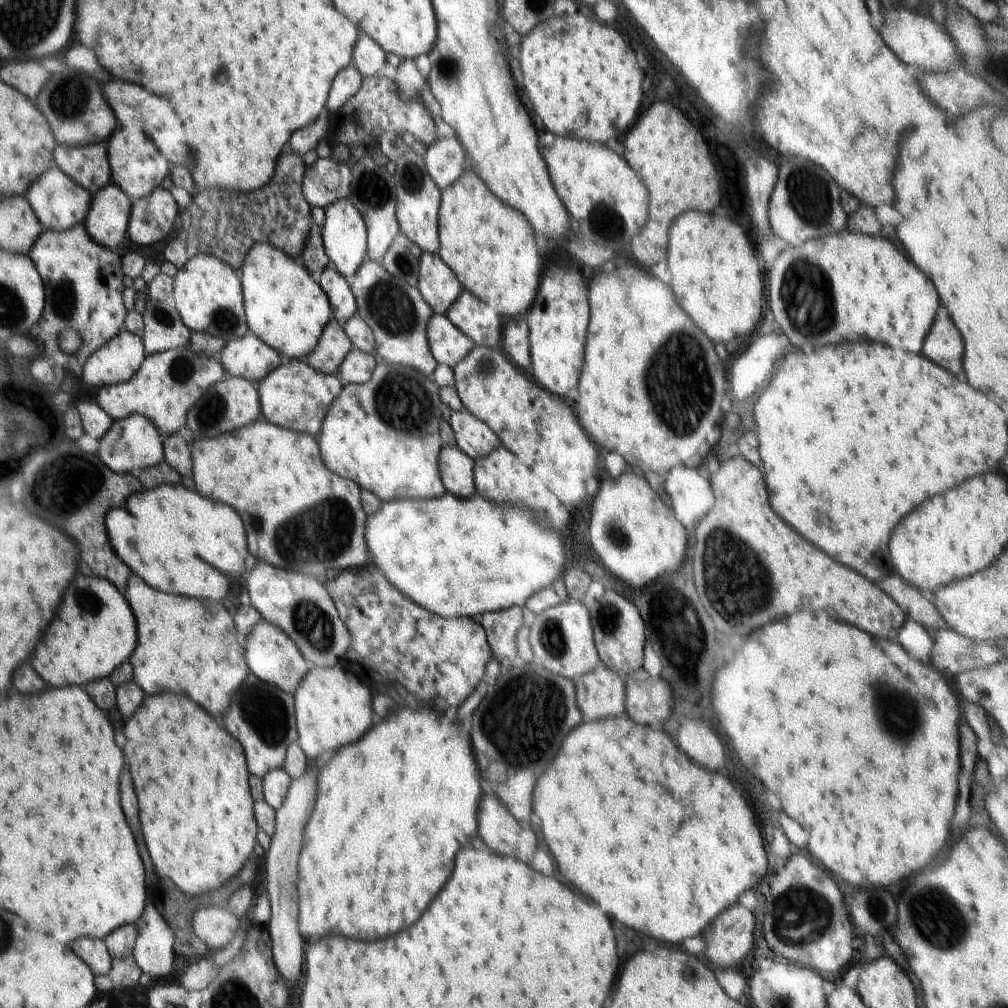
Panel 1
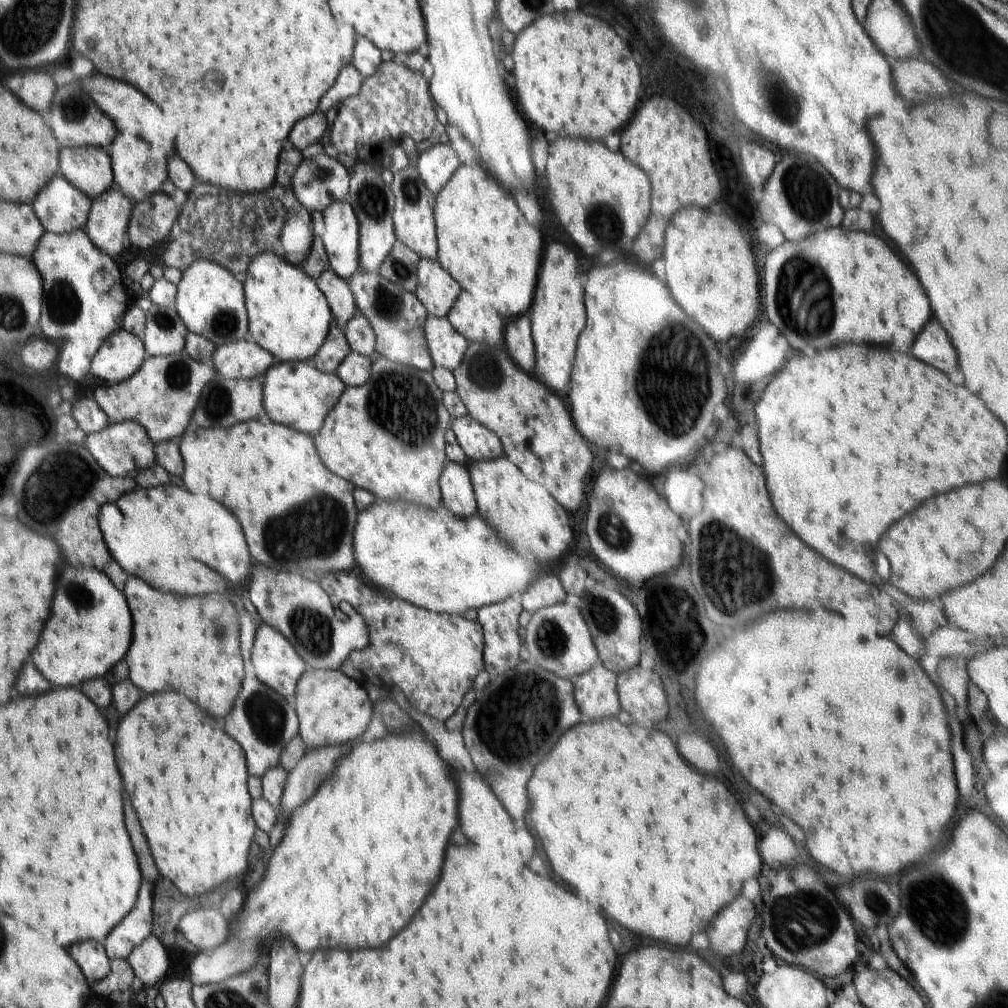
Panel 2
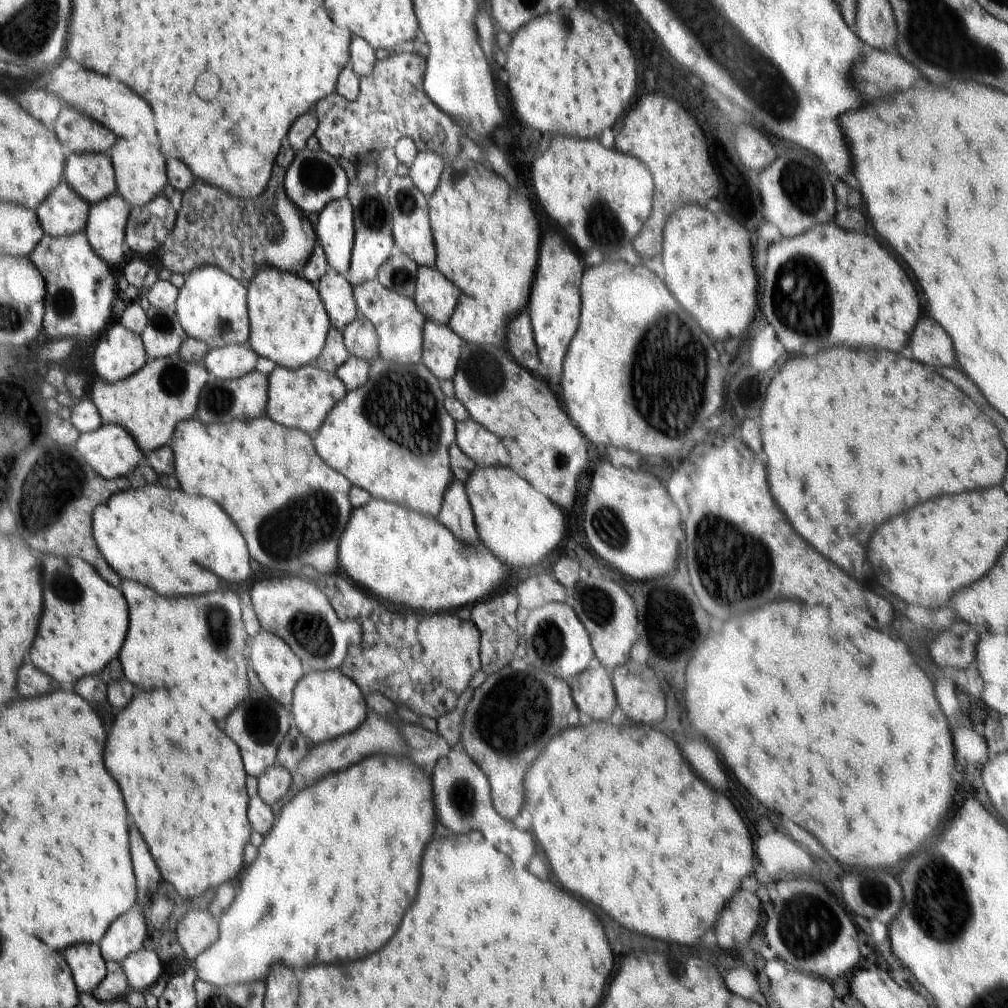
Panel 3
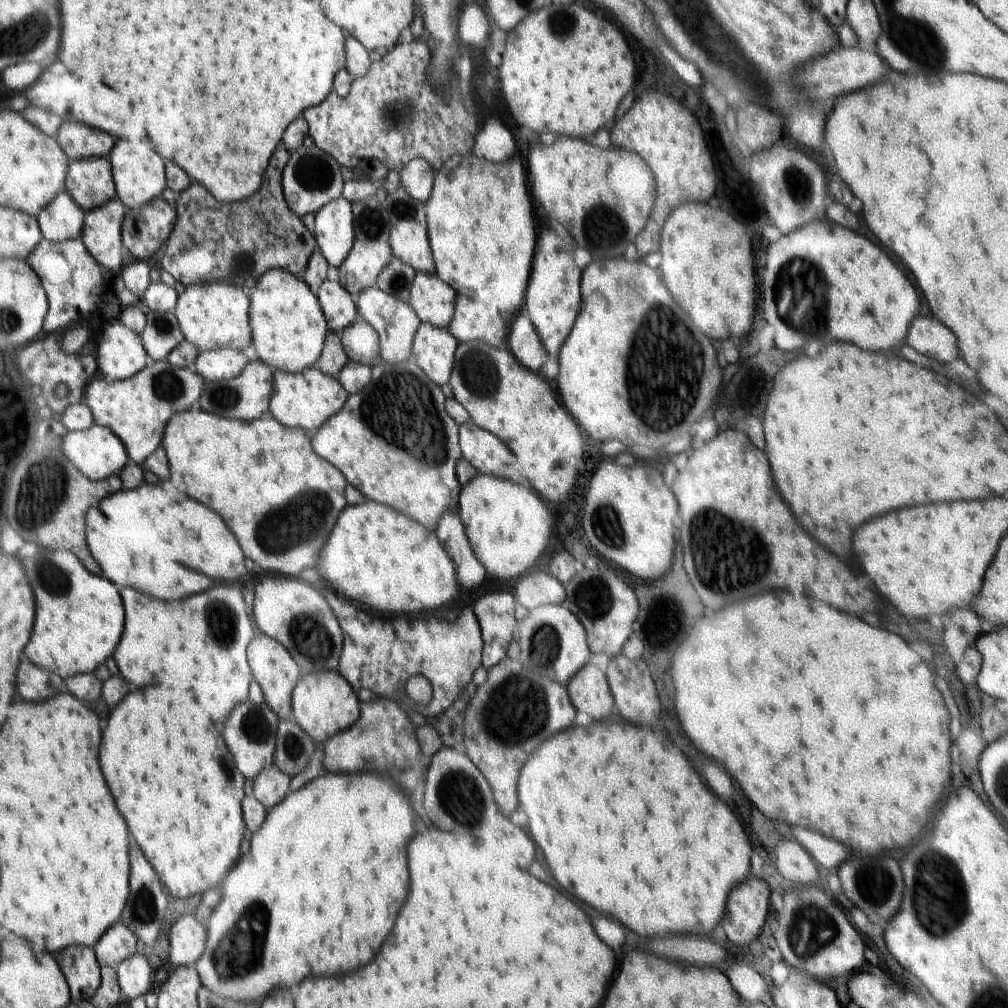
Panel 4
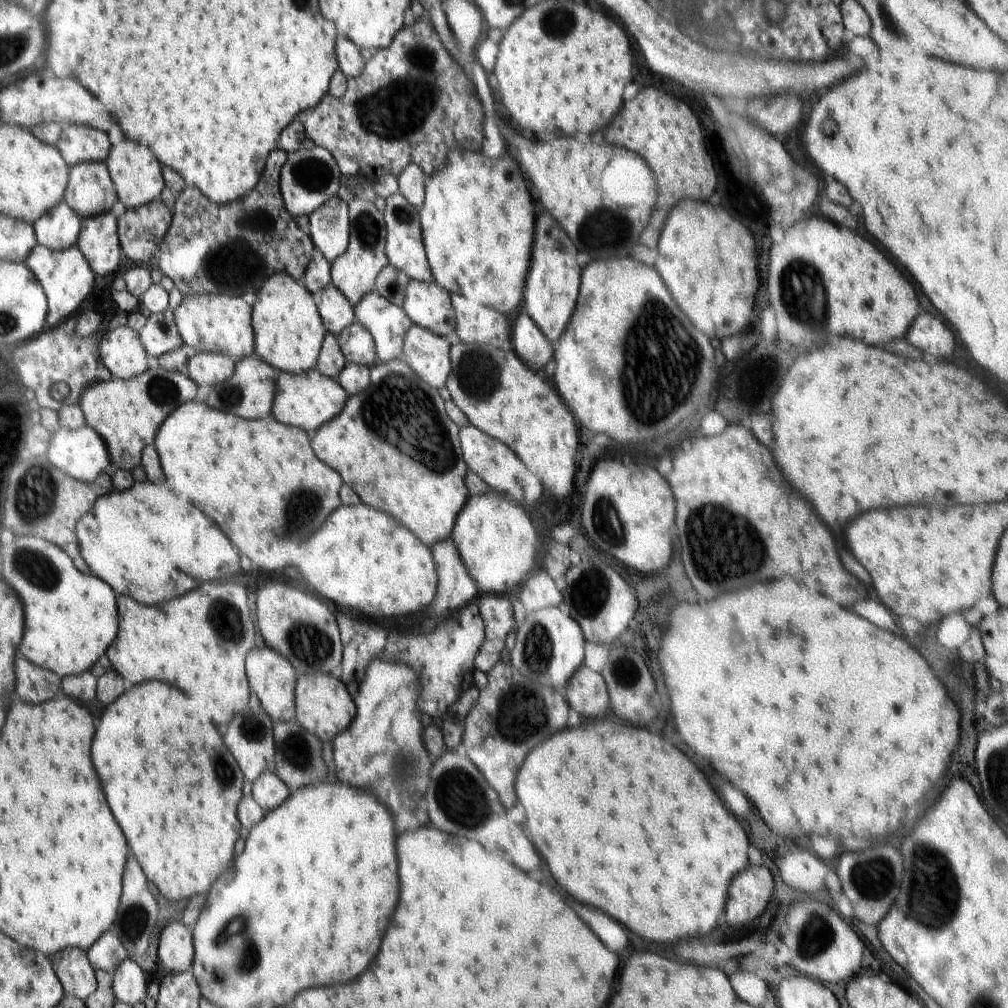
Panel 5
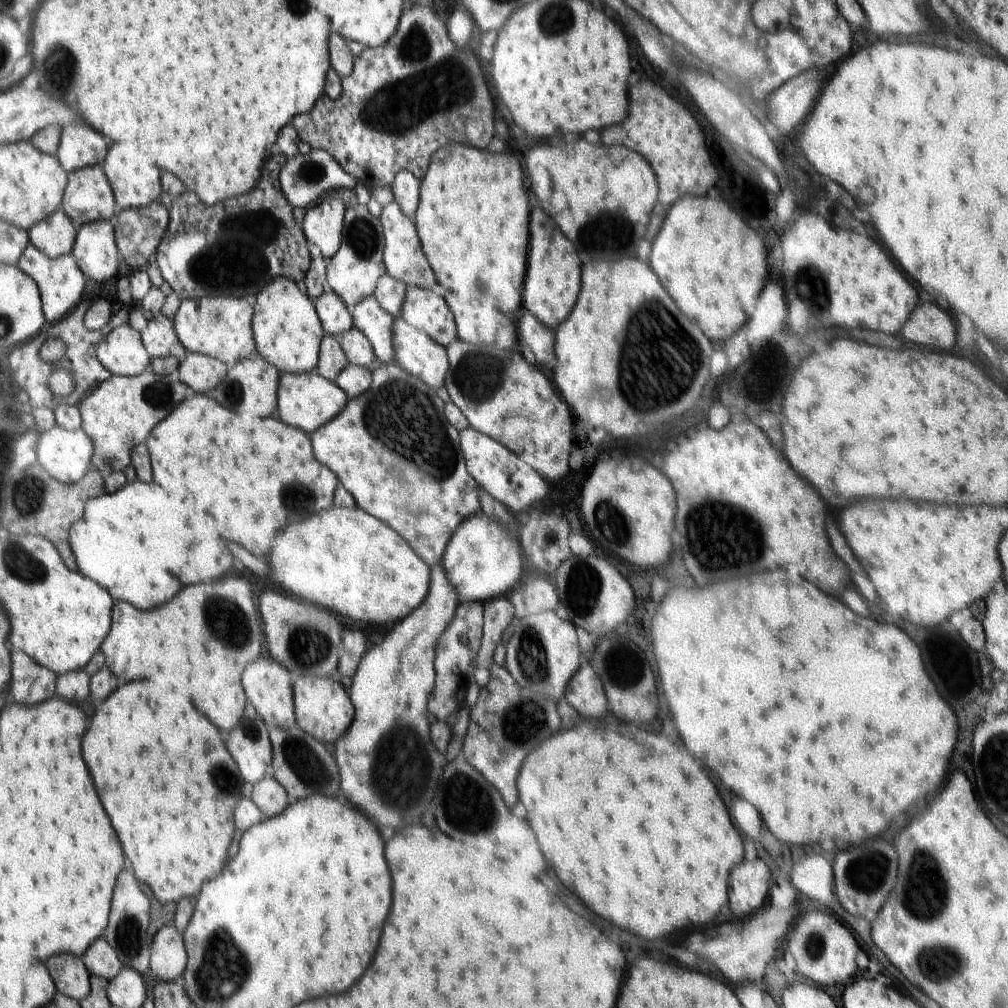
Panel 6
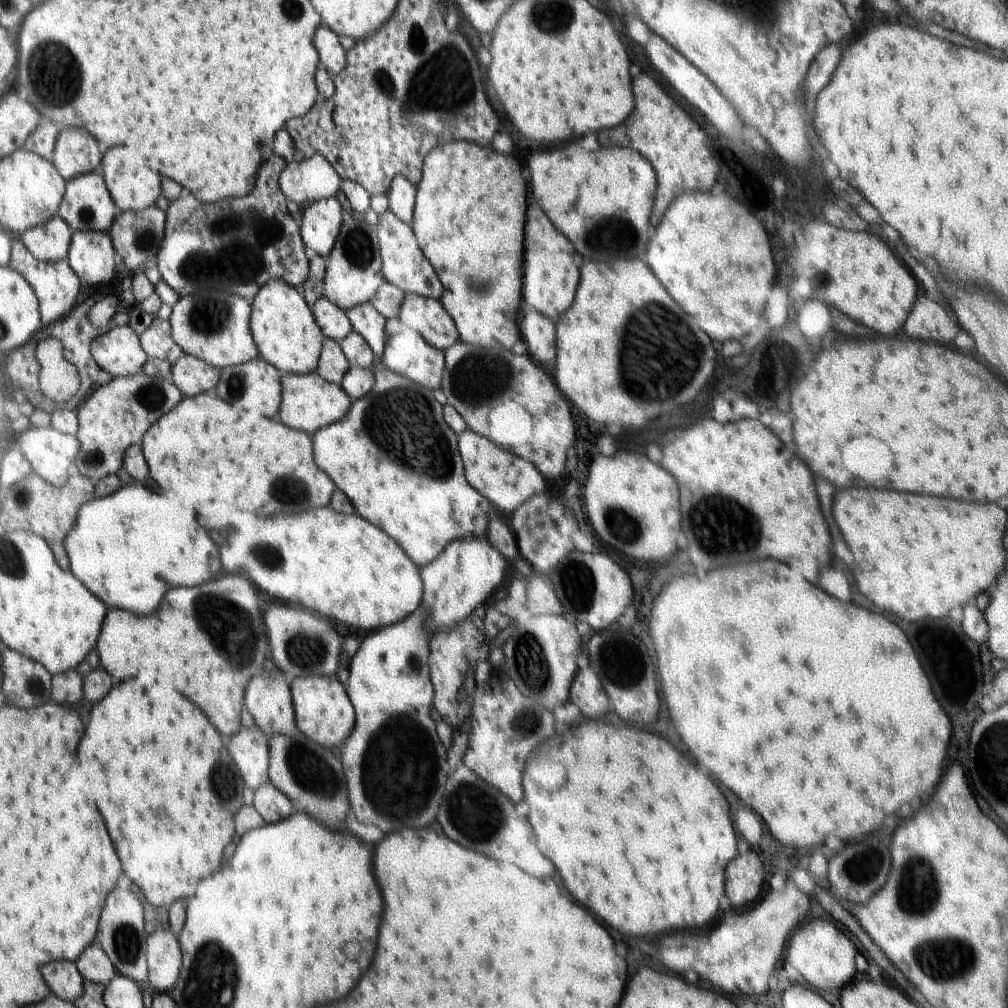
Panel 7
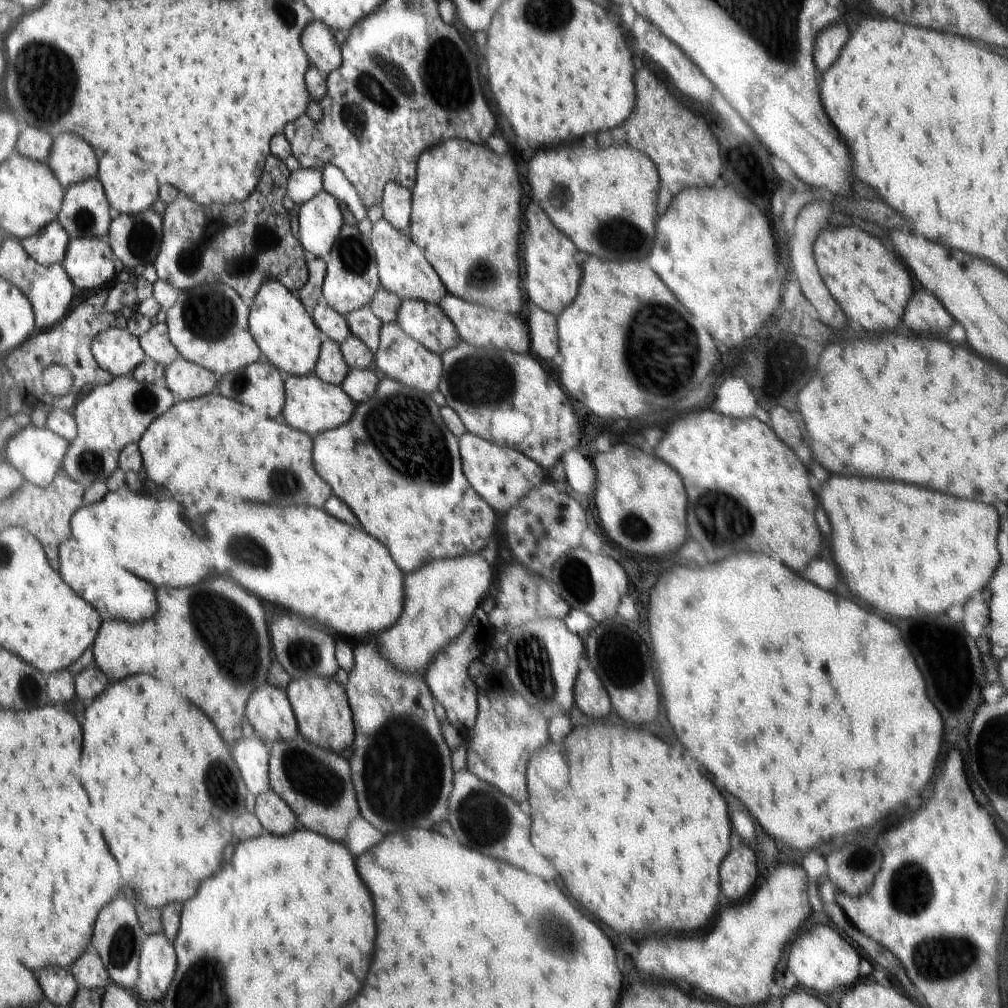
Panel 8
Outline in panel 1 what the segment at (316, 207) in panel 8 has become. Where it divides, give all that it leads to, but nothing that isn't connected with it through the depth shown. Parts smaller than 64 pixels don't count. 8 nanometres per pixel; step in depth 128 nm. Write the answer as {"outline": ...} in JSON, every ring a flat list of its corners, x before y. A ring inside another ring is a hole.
{"outline":[[349,198,337,200,325,208,325,220,321,233,330,265,350,284,354,274,367,257,368,249,366,223]]}

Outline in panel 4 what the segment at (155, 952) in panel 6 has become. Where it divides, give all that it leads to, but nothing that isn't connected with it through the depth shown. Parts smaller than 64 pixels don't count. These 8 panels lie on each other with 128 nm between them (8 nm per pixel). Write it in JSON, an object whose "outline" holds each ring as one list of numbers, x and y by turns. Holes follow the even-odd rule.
{"outline":[[179,914,169,934,170,962,176,966,194,967,204,954,206,925,196,922,194,914]]}

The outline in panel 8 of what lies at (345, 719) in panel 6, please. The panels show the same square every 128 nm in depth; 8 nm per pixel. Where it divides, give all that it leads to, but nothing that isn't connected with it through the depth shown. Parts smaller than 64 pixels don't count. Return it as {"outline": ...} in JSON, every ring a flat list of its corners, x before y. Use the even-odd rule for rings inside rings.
{"outline":[[320,676,290,679,286,696,292,705,299,733,316,746,340,753,352,748,356,738,352,710,343,687,343,680,322,678]]}

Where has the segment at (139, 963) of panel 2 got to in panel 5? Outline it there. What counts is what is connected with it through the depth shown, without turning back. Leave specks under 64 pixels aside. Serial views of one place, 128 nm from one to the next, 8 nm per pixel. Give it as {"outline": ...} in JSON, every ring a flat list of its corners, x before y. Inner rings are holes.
{"outline":[[126,957,120,968,113,974,113,991,116,1002,123,1002,128,1006,144,1002,147,995,146,975,141,966]]}

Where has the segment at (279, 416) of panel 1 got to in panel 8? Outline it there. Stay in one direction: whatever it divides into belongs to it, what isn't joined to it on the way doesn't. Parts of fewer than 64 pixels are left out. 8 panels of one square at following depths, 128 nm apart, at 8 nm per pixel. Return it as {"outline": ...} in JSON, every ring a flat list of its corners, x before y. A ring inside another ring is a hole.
{"outline":[[282,373,285,388,285,405,281,420,288,426,309,434,313,439,317,434,338,428,350,422,357,403,355,403,341,386,334,386,318,378,316,374,296,376]]}

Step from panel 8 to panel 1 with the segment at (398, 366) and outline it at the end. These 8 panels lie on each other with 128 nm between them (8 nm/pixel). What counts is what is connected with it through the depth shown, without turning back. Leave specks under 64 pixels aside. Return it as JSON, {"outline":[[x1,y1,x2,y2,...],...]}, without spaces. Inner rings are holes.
{"outline":[[433,313,427,328,430,352,438,364,453,368,474,348,475,344,446,315]]}

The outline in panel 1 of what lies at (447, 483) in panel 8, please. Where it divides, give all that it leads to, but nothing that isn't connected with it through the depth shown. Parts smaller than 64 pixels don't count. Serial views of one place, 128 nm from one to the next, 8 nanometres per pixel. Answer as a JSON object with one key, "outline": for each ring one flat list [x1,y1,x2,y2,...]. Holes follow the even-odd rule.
{"outline":[[380,362,375,366,367,383,344,383,341,393,334,398,318,436,316,437,324,466,358,484,361,489,373,492,381,501,395,499,442,498,446,492,439,471,442,450,439,426,446,416,444,404,433,379,410,368]]}

